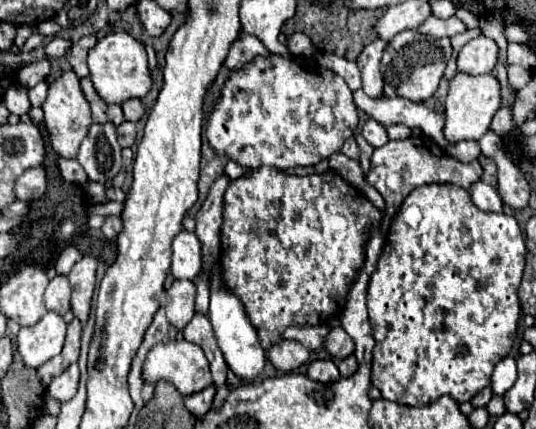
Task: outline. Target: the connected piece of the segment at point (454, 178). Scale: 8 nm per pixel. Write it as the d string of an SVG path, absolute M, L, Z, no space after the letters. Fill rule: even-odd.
M412 135L404 141L388 141L384 147L380 149L374 149L374 155L372 155L372 165L370 165L370 173L368 173L368 183L372 187L376 187L384 201L386 201L386 209L384 209L384 217L382 217L382 235L386 237L386 231L394 219L394 215L398 213L402 201L406 199L406 195L420 187L420 185L428 185L428 183L452 183L452 185L458 185L458 187L470 187L474 181L478 181L482 173L482 167L478 161L470 161L470 163L458 163L456 159L452 159L450 155L446 155L430 137L426 135ZM388 173L398 173L400 179L402 179L402 185L400 189L396 191L390 191L386 187L386 177Z

